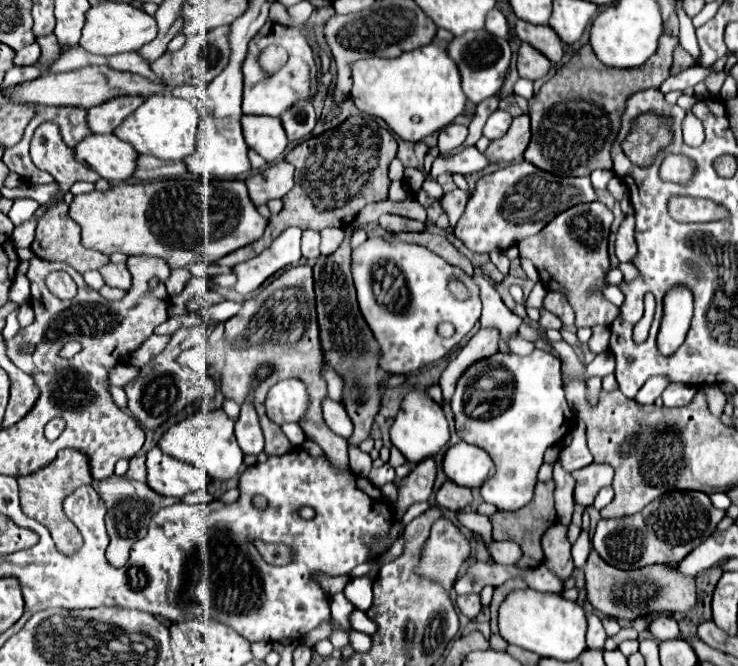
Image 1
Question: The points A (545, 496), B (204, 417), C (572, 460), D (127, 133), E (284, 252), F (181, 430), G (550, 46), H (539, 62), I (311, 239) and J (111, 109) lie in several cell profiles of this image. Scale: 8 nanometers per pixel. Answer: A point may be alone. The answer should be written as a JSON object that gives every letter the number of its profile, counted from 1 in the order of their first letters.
{"A":1,"B":2,"C":3,"D":4,"E":5,"F":2,"G":6,"H":7,"I":8,"J":9}

